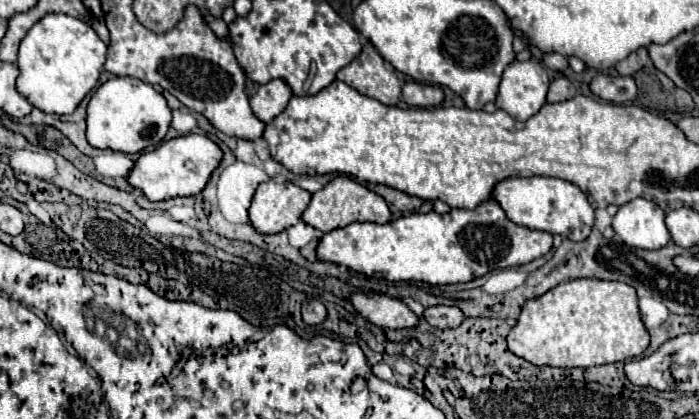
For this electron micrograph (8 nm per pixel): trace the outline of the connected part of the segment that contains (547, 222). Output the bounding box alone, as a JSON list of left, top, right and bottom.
[492,177,594,241]

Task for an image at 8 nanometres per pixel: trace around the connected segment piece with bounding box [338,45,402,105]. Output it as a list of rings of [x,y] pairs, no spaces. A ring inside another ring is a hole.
[[[364,45],[360,57],[338,71],[338,79],[384,105],[396,105],[402,95],[400,79],[372,45]]]

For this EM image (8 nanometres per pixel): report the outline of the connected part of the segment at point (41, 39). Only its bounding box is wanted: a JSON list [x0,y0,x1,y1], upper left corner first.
[16,13,106,115]

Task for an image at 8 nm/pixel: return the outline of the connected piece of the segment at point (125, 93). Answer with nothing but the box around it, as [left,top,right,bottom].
[86,77,172,153]

